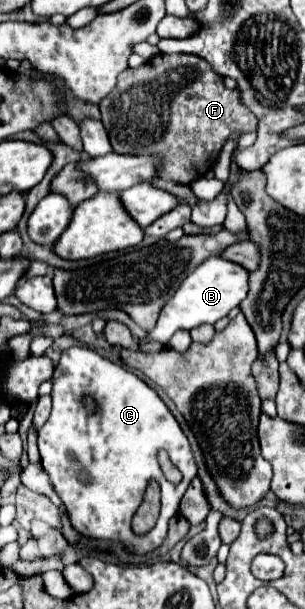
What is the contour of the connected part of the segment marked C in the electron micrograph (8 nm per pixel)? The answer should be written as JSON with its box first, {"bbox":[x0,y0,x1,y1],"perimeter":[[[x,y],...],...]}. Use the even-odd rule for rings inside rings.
{"bbox":[38,347,196,555],"perimeter":[[[70,347],[62,353],[52,385],[52,413],[38,431],[38,449],[42,467],[66,505],[74,531],[82,537],[120,541],[134,555],[158,549],[166,541],[168,521],[176,515],[184,491],[196,477],[194,455],[178,421],[140,377],[88,347]],[[84,393],[96,395],[100,413],[84,409],[80,403]],[[158,449],[168,451],[172,463],[180,469],[182,481],[178,485],[164,477],[156,461]],[[148,479],[160,483],[162,509],[156,525],[148,533],[136,535],[132,531],[132,517],[142,503]]]}

